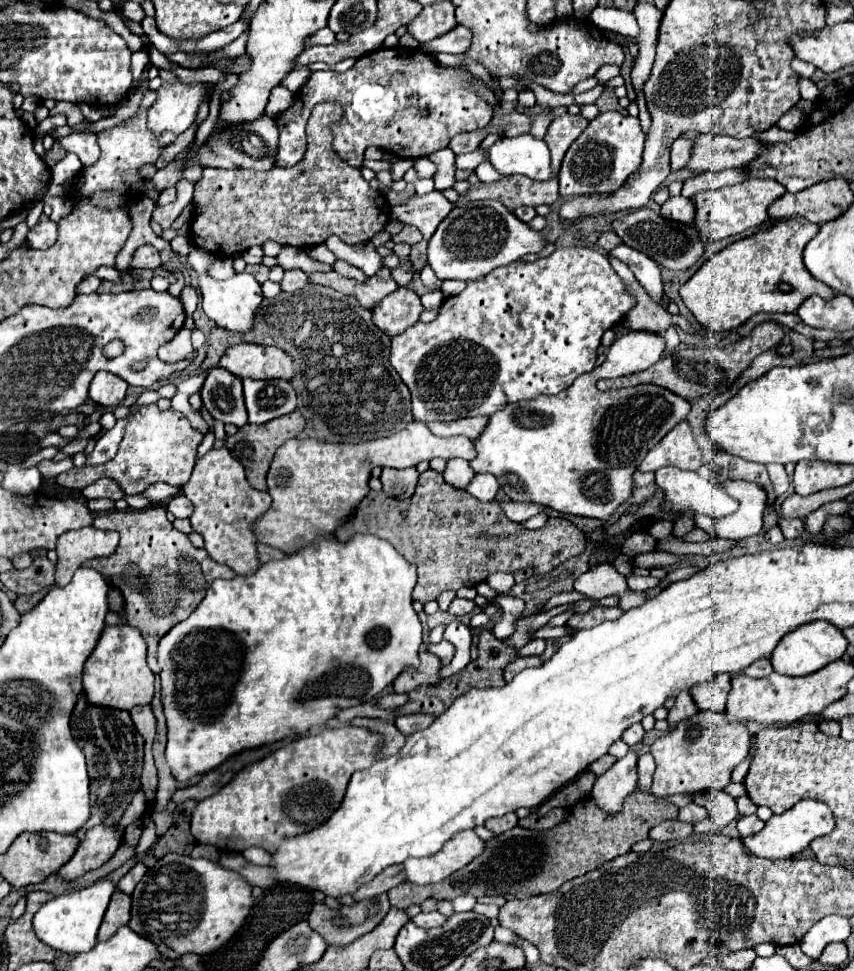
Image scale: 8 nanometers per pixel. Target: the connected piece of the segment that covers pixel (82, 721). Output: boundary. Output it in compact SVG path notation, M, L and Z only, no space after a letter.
M84 693L80 695L74 707L70 725L72 725L74 741L80 745L80 749L86 755L86 765L88 765L88 775L90 775L92 813L90 813L90 819L84 823L84 827L76 831L76 837L84 839L86 831L90 831L96 825L114 827L124 815L126 807L130 805L132 797L136 795L140 787L140 773L142 773L142 763L144 763L142 759L144 739L140 737L140 733L136 733L128 711L114 711L108 707L90 705Z

